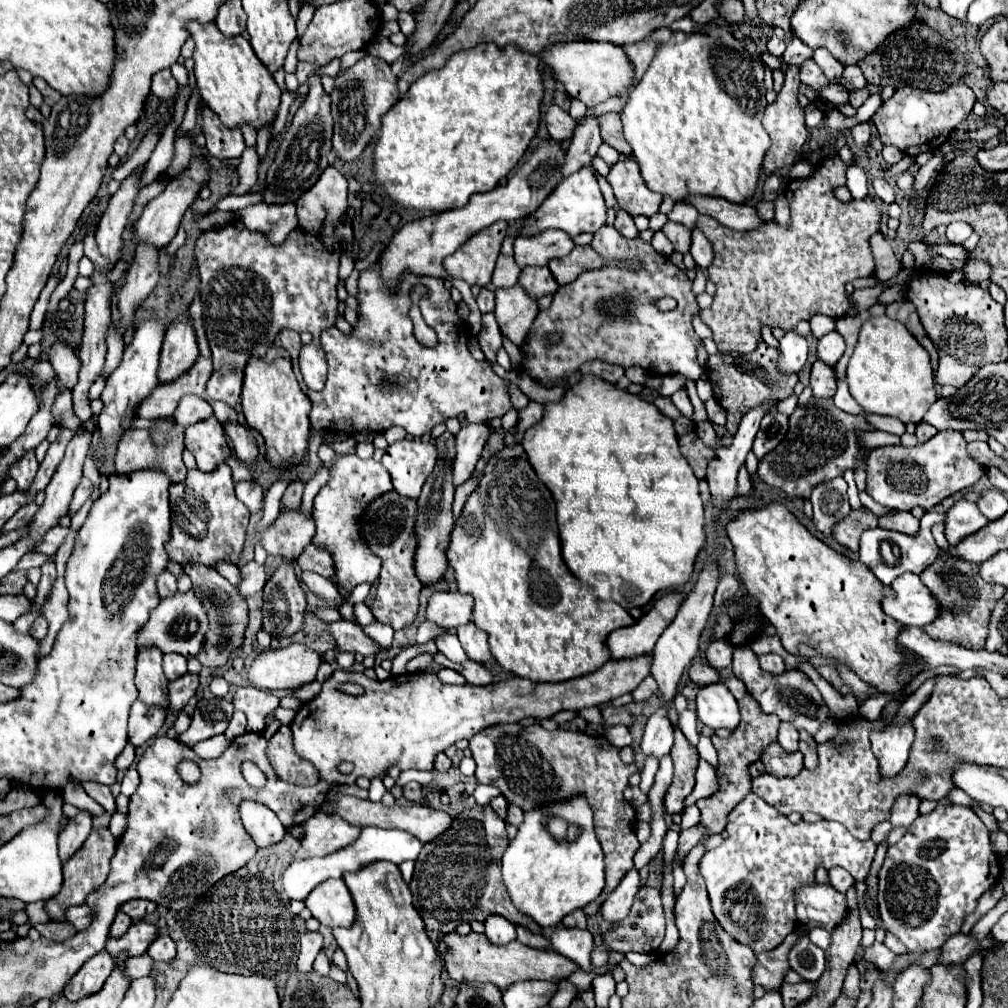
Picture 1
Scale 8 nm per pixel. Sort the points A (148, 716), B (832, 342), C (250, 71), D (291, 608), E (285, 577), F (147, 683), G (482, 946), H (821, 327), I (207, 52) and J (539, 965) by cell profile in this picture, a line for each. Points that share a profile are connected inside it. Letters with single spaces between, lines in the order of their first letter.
A
B
C I
D E
F
G J
H

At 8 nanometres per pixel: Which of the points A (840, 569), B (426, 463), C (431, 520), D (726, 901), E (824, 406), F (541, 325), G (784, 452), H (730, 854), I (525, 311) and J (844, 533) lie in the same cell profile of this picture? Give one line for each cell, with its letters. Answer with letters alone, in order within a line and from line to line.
A
B
C
D H
E G
F
I
J

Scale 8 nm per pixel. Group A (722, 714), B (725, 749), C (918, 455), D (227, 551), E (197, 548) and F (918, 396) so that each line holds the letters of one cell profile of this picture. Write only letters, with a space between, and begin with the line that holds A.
A
B
C
D E
F

